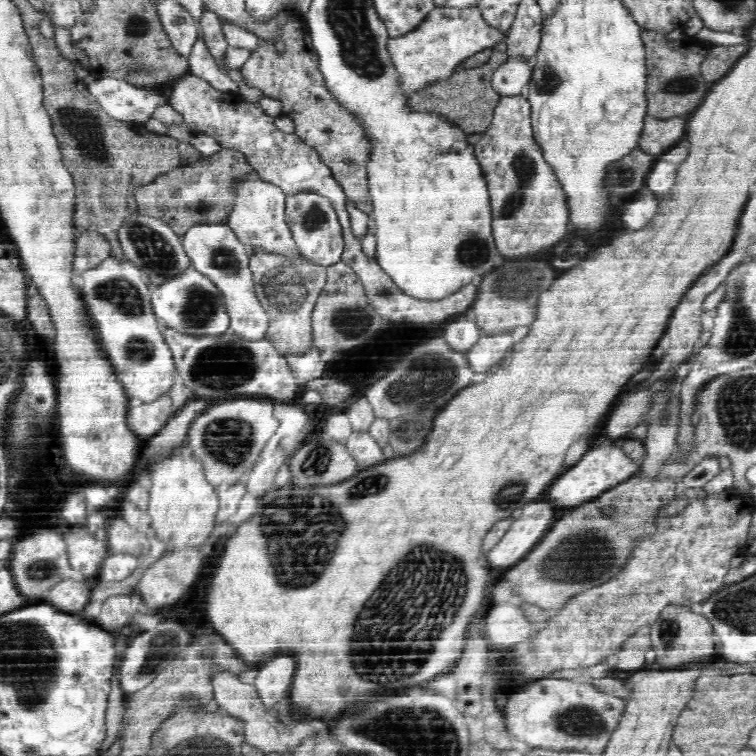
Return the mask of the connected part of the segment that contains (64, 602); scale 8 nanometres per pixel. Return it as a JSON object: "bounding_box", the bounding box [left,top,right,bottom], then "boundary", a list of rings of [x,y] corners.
{"bounding_box":[47,580,91,612],"boundary":[[[61,580],[50,588],[47,592],[48,602],[52,606],[58,606],[58,610],[66,610],[66,612],[76,612],[80,610],[84,604],[89,601],[91,590],[86,588],[82,582],[74,582],[74,580]]]}

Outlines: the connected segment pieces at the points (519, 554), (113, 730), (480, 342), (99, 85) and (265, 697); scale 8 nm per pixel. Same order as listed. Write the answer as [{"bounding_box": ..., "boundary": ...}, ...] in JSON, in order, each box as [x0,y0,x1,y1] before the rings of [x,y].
[{"bounding_box":[488,502,555,566],"boundary":[[[530,502],[522,508],[522,518],[514,520],[502,540],[488,552],[491,566],[512,566],[522,560],[555,521],[552,506]]]},{"bounding_box":[98,664,126,754],"boundary":[[[119,664],[116,668],[116,674],[112,676],[111,692],[108,698],[108,706],[106,711],[106,738],[100,744],[98,754],[106,751],[116,740],[120,732],[123,731],[123,720],[126,709],[123,706],[123,694],[120,682]]]},{"bounding_box":[467,330,514,372],"boundary":[[[514,330],[498,332],[498,334],[481,334],[480,338],[467,351],[470,364],[476,372],[488,370],[494,362],[504,358],[504,354],[514,346]]]},{"bounding_box":[83,74,166,135],"boundary":[[[87,74],[83,81],[102,108],[114,118],[131,121],[134,125],[145,123],[150,132],[166,135],[166,124],[152,117],[152,110],[166,101],[158,92],[136,88],[126,81],[106,76]]]},{"bounding_box":[255,654,296,707],"boundary":[[[278,654],[276,658],[264,662],[260,668],[256,668],[258,676],[255,678],[260,699],[264,707],[275,706],[285,696],[286,690],[292,688],[296,660],[290,654]]]}]

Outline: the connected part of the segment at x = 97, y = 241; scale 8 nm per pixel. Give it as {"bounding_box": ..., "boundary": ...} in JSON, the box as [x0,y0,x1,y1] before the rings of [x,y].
{"bounding_box":[73,226,112,275],"boundary":[[[73,226],[73,270],[75,275],[87,267],[109,258],[112,254],[112,243],[102,234],[91,229],[80,229]]]}

